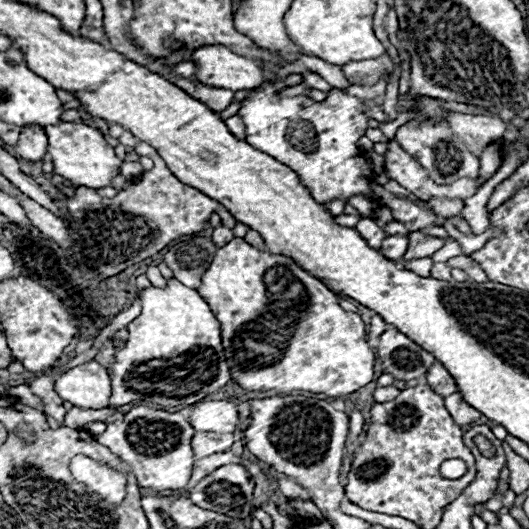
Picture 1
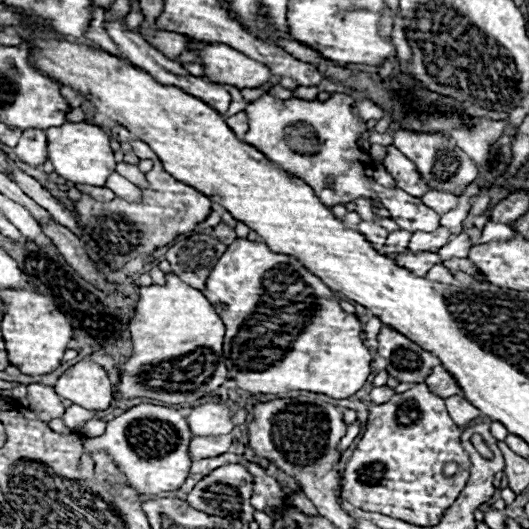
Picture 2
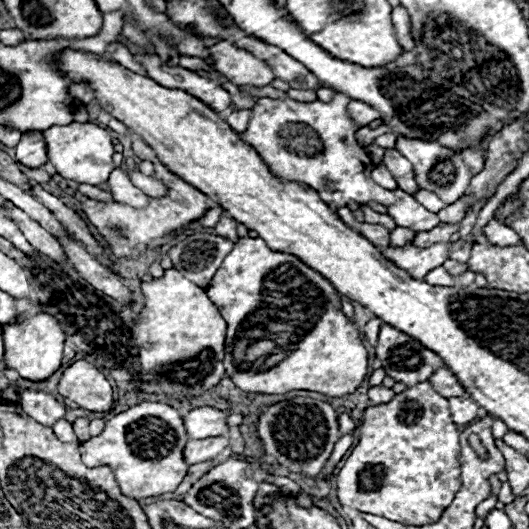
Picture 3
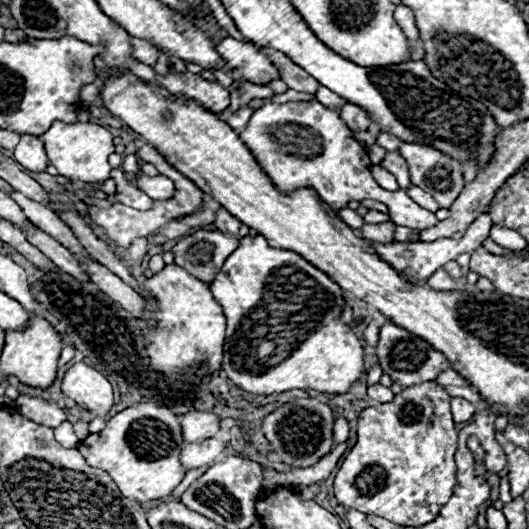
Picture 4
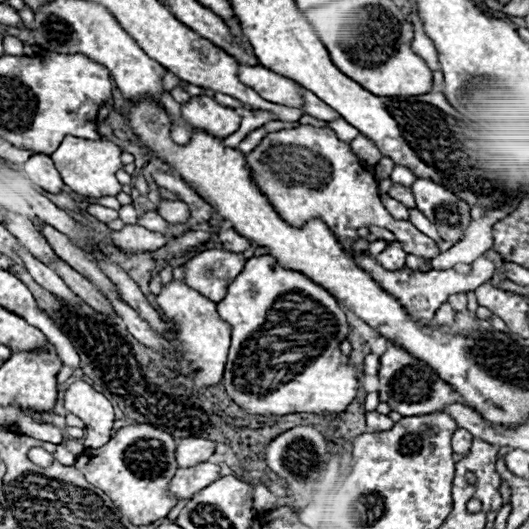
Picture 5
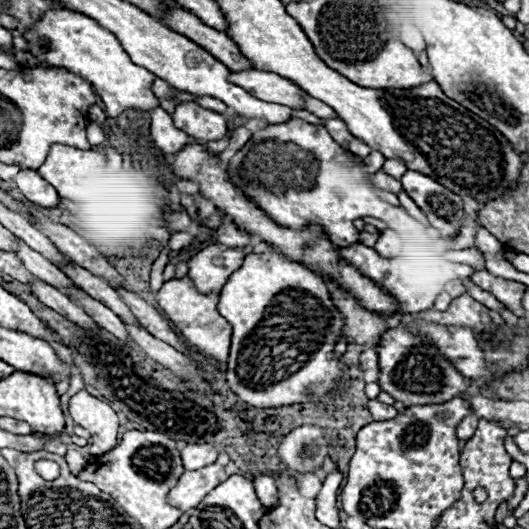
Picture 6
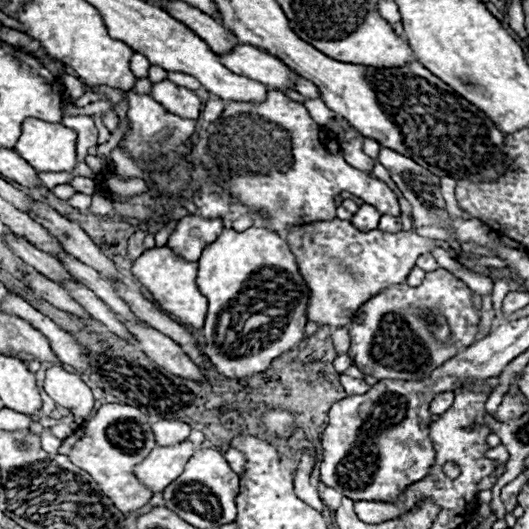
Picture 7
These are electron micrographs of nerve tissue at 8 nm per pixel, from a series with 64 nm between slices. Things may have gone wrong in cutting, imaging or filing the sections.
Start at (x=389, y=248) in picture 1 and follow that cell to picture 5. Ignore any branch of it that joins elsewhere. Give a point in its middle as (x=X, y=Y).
(x=416, y=264)

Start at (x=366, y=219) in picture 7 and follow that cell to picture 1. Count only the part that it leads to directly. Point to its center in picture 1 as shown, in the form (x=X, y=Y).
(x=368, y=229)

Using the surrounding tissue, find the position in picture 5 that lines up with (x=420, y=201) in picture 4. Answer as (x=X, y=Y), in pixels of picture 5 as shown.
(x=428, y=231)

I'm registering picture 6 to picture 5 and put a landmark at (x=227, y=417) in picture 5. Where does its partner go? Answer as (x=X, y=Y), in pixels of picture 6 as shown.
(x=232, y=416)

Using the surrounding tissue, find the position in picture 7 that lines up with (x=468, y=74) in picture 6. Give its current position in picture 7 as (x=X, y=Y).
(x=443, y=48)

